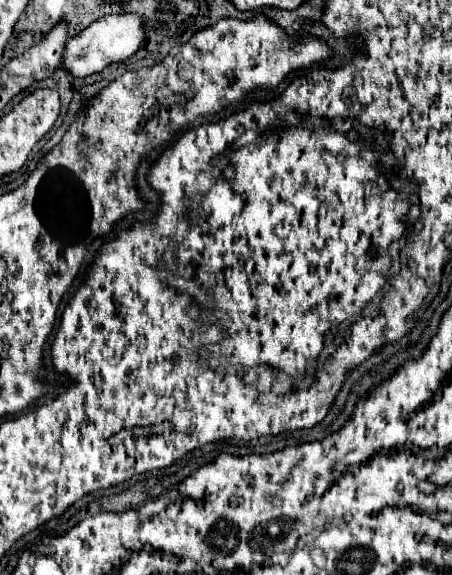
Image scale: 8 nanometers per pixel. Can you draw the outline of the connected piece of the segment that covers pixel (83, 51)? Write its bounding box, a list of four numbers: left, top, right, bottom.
[63,14,145,78]

